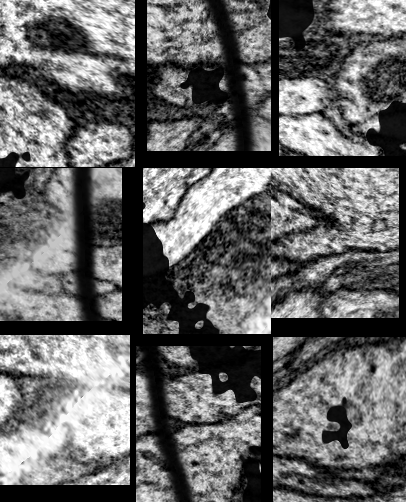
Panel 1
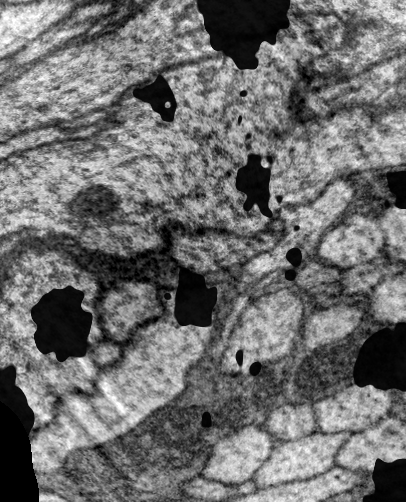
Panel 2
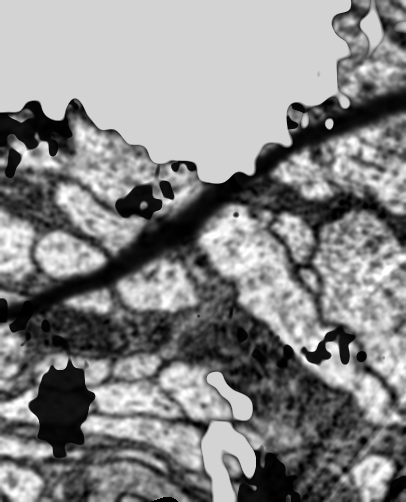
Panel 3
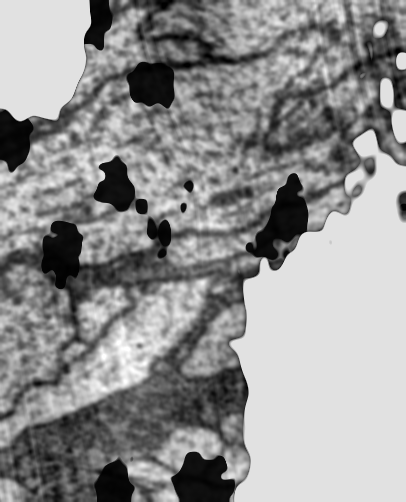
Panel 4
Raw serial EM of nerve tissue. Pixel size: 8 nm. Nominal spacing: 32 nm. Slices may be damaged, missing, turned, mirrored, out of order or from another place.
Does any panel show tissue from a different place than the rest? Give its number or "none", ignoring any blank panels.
none

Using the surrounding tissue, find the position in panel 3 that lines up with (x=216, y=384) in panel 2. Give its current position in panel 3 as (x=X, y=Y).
(x=201, y=309)

